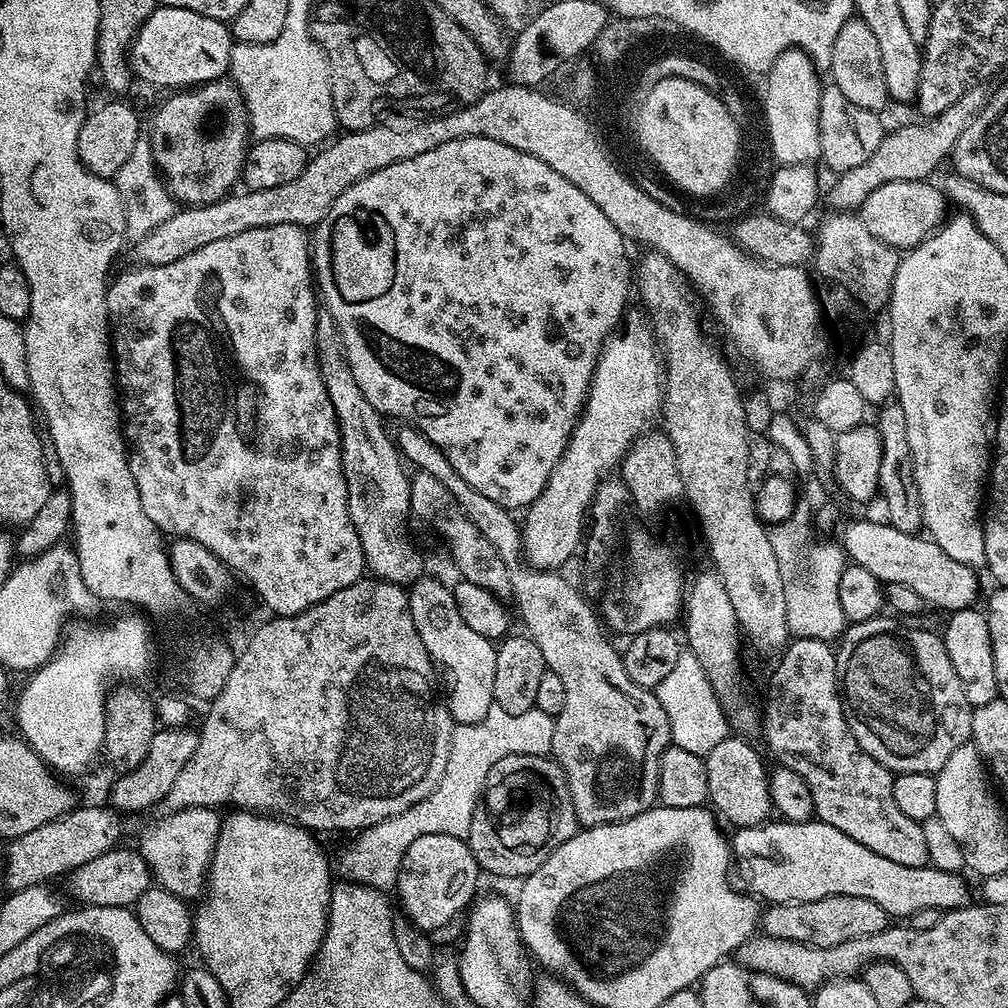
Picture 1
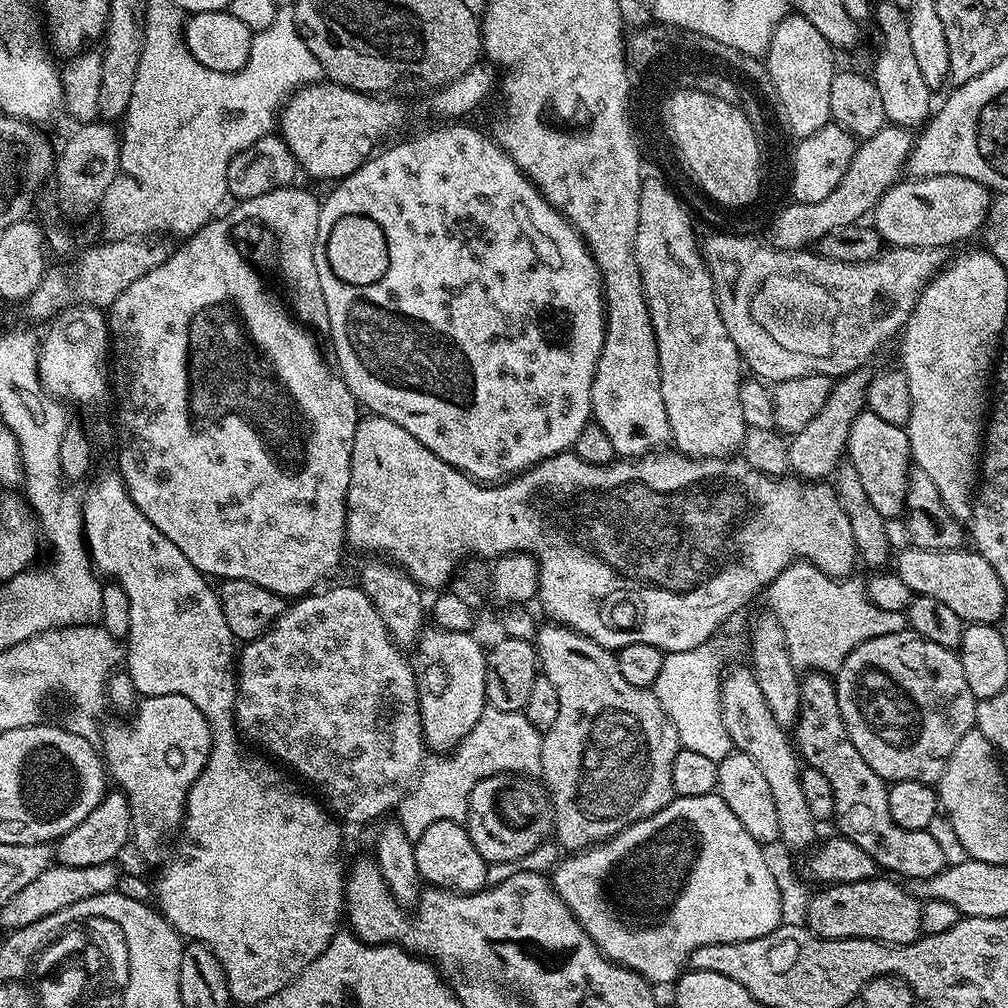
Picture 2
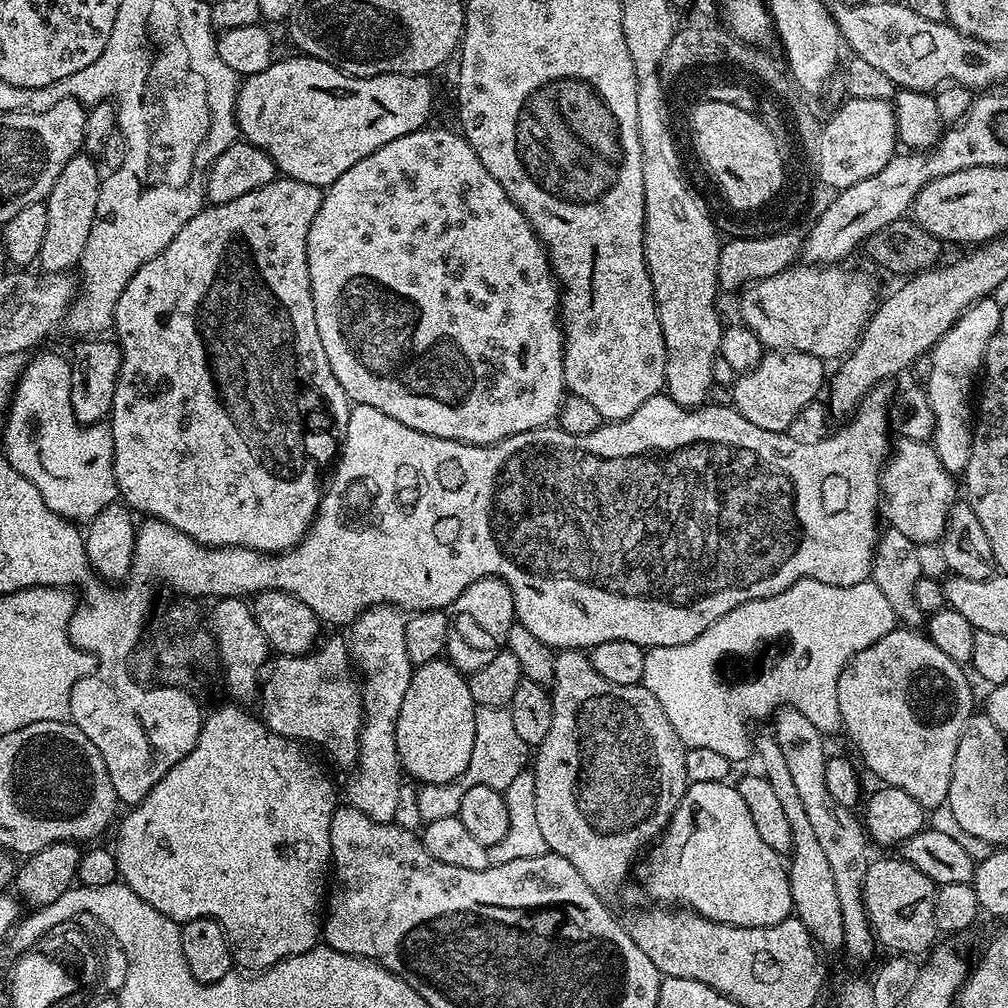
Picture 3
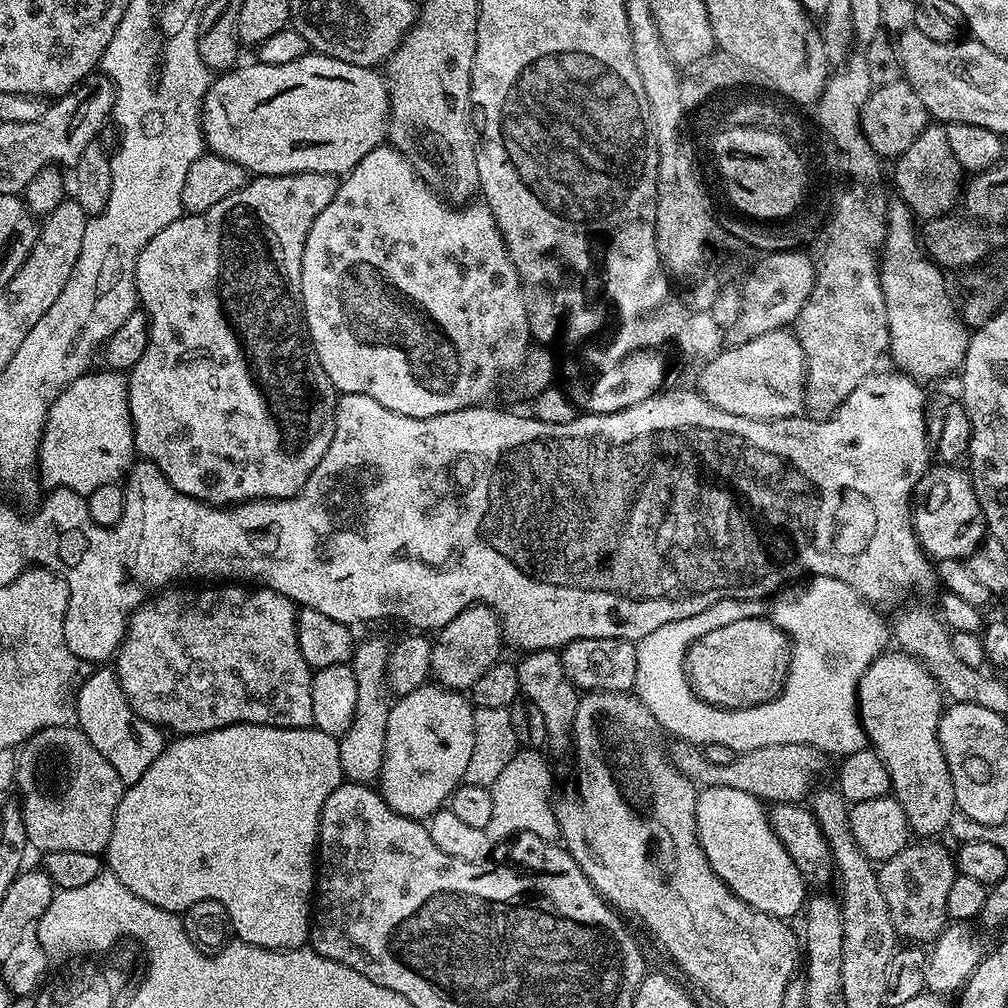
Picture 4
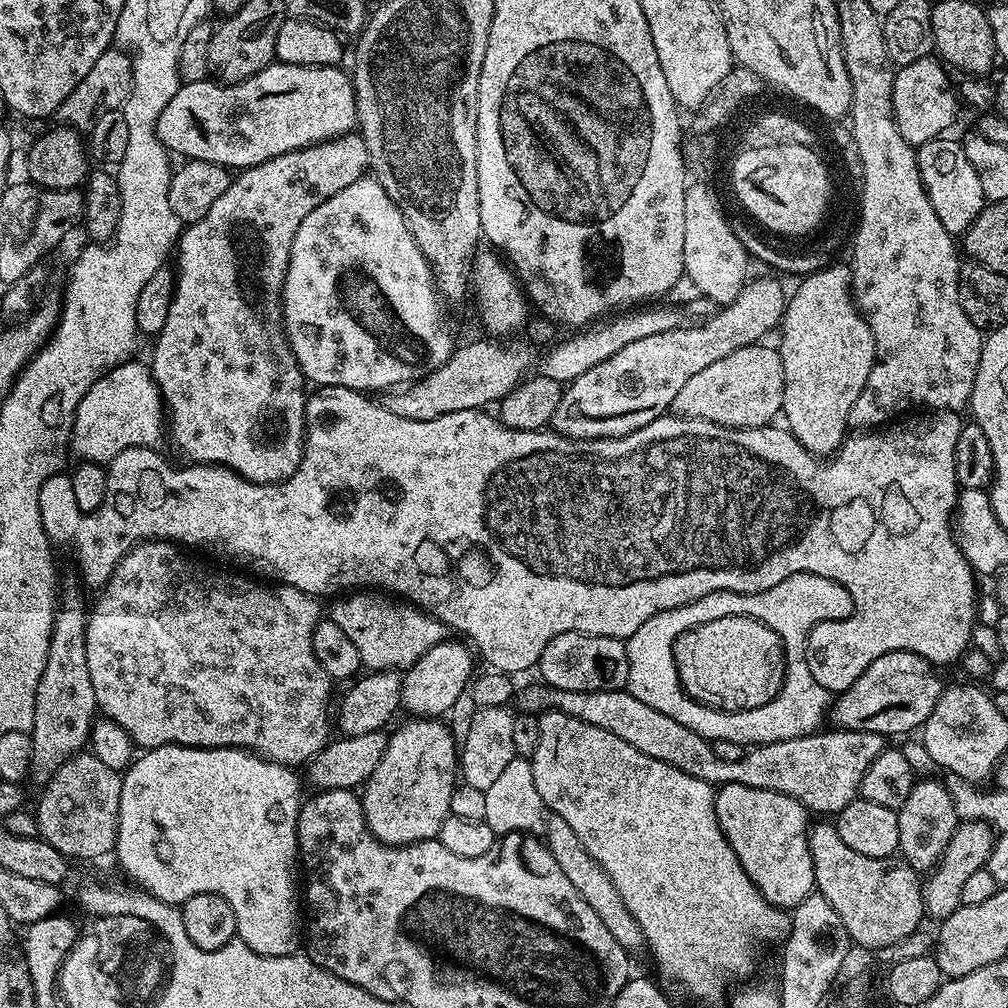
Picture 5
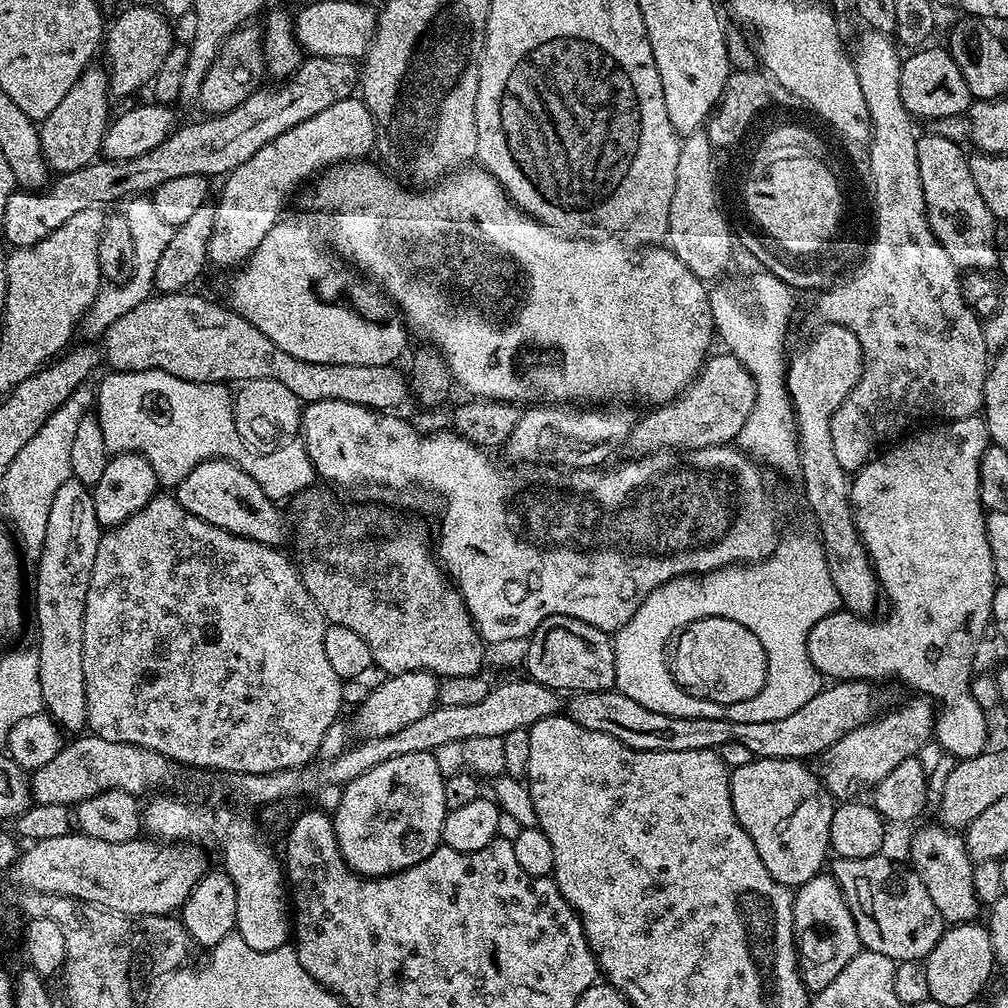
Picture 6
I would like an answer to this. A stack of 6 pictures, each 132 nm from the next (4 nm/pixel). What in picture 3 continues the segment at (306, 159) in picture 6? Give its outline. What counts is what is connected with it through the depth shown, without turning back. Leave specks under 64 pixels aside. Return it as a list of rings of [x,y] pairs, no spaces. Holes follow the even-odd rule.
[[[284,176],[272,180],[266,186],[259,187],[258,190],[250,191],[249,194],[236,198],[233,202],[206,206],[197,216],[190,218],[190,222],[186,222],[186,226],[182,226],[182,230],[178,230],[178,234],[174,234],[170,246],[166,246],[166,250],[162,250],[162,254],[150,258],[149,262],[144,263],[135,272],[134,278],[128,280],[126,290],[122,290],[122,298],[118,298],[114,336],[120,345],[122,366],[118,374],[118,386],[114,390],[110,427],[114,438],[114,478],[116,479],[119,499],[137,513],[145,512],[143,514],[145,517],[166,522],[170,526],[182,530],[182,534],[194,538],[199,544],[207,544],[210,548],[252,548],[256,552],[275,554],[296,547],[301,538],[308,533],[308,527],[312,525],[312,520],[316,517],[316,512],[320,508],[322,488],[321,485],[318,486],[316,483],[319,482],[320,475],[322,475],[322,480],[326,469],[337,459],[341,443],[346,434],[350,401],[347,394],[342,390],[342,386],[338,386],[338,378],[334,378],[334,370],[330,370],[330,361],[326,358],[326,350],[322,350],[322,338],[318,338],[318,318],[314,314],[314,298],[312,297],[308,255],[306,254],[310,223],[313,222],[314,216],[318,212],[322,196],[323,191],[320,188]]]

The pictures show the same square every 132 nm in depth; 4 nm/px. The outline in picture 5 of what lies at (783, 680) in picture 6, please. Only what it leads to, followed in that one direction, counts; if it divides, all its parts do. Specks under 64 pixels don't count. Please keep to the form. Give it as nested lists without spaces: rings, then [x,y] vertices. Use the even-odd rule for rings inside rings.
[[[795,572],[793,575],[796,580],[786,578],[782,582],[778,582],[778,586],[770,586],[761,592],[715,592],[714,594],[706,594],[686,606],[678,606],[674,610],[659,612],[654,614],[654,618],[642,622],[642,626],[638,626],[638,630],[634,630],[634,634],[627,637],[626,640],[628,661],[630,662],[626,685],[627,691],[632,692],[634,698],[638,698],[638,702],[646,702],[646,706],[654,706],[654,710],[659,710],[661,714],[674,718],[674,722],[682,722],[682,726],[686,726],[686,730],[694,730],[694,734],[698,734],[703,740],[709,742],[721,740],[722,742],[738,742],[745,746],[755,746],[769,744],[770,742],[782,742],[790,738],[799,738],[799,736],[807,736],[817,731],[823,725],[820,723],[826,720],[829,715],[830,694],[822,686],[818,686],[818,682],[814,682],[814,674],[810,674],[810,666],[806,666],[808,635],[815,624],[821,624],[827,620],[841,620],[850,615],[851,613],[848,610],[850,594],[844,596],[844,592],[840,592],[840,587],[836,588],[836,585],[839,584],[837,580],[833,580],[831,584],[828,584],[831,579],[822,578],[816,580],[818,574]],[[726,615],[749,616],[752,619],[760,620],[766,626],[772,628],[773,631],[779,633],[783,644],[785,662],[783,688],[780,689],[780,692],[772,701],[758,706],[757,709],[742,709],[738,712],[729,712],[721,711],[709,704],[701,704],[687,695],[676,675],[673,648],[677,638],[694,627],[702,626],[706,622],[713,622],[717,616]]]

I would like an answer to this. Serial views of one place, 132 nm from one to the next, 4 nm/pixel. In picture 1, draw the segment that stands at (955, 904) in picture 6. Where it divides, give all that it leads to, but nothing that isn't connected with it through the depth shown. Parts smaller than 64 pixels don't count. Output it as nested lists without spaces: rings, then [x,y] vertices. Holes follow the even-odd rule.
[[[881,614],[861,624],[853,624],[843,633],[842,639],[839,641],[840,648],[838,644],[835,654],[840,694],[844,701],[844,716],[848,719],[848,725],[858,746],[862,746],[862,750],[866,750],[866,754],[870,754],[870,758],[877,760],[889,772],[893,774],[901,772],[935,774],[940,771],[942,766],[946,766],[946,758],[950,758],[950,754],[954,754],[954,750],[958,750],[958,746],[969,743],[972,734],[972,707],[966,702],[966,694],[962,690],[962,682],[958,682],[958,674],[954,674],[954,666],[950,666],[950,658],[944,649],[943,639],[937,633],[935,636],[934,633],[927,632],[924,628],[896,628],[895,622],[897,623],[891,615]]]

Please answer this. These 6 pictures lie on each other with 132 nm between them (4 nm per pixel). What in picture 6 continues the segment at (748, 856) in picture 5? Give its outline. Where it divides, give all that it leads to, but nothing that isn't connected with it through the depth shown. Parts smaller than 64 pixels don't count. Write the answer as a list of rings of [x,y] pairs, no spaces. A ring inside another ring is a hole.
[[[754,758],[746,766],[738,766],[731,769],[730,779],[732,781],[732,805],[734,806],[734,814],[738,818],[738,822],[746,830],[746,834],[750,834],[750,838],[754,842],[754,850],[758,850],[758,858],[762,858],[762,866],[766,866],[766,870],[770,870],[770,878],[774,878],[778,882],[782,882],[790,889],[797,889],[800,885],[810,882],[810,878],[821,875],[820,868],[830,856],[828,843],[830,842],[830,818],[834,807],[834,797],[826,790],[826,786],[820,781],[819,775],[815,771],[808,769],[809,765],[802,760],[787,760],[786,758]]]

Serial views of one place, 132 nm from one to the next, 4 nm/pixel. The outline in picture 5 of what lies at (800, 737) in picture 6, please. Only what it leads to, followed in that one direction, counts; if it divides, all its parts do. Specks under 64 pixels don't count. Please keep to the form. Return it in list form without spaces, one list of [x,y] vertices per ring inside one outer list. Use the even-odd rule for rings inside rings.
[[[894,650],[890,654],[882,654],[882,658],[874,658],[858,674],[856,681],[845,692],[839,693],[830,704],[830,720],[837,729],[845,732],[873,732],[885,738],[904,736],[907,732],[923,729],[930,718],[934,706],[938,706],[938,698],[943,694],[946,681],[940,677],[941,669],[926,658],[906,650]]]

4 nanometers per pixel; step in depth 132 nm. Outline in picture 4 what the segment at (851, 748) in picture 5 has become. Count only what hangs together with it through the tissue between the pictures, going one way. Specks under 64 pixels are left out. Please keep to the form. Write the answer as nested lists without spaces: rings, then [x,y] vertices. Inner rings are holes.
[[[679,739],[673,744],[675,745],[670,748],[672,765],[696,785],[697,789],[730,786],[734,790],[754,794],[754,798],[772,804],[794,804],[803,801],[803,796],[807,797],[817,787],[816,775],[823,770],[824,760],[826,761],[825,753],[819,752],[810,744],[783,744],[741,752],[736,755],[734,762],[726,762],[726,766],[714,766],[714,762],[710,762],[697,745],[687,744]]]

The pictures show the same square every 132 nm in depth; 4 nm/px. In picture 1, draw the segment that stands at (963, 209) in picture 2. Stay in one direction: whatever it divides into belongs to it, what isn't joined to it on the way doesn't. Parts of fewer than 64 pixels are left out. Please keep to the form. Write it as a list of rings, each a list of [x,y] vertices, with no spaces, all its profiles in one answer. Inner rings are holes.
[[[927,179],[886,182],[879,186],[858,209],[860,220],[882,242],[897,250],[911,250],[932,235],[946,219],[949,201],[939,187]]]

